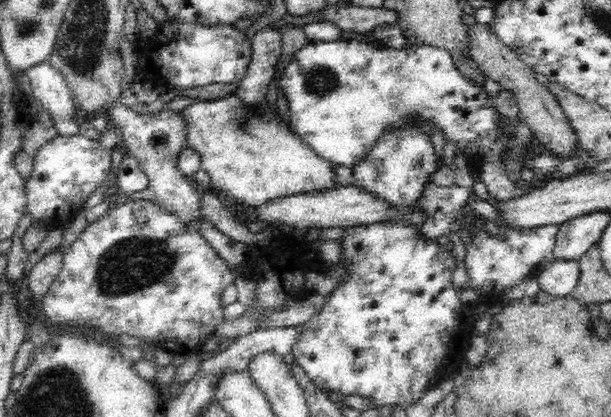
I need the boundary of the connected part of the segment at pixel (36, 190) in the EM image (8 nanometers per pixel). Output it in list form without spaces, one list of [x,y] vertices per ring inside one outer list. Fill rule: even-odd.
[[[82,134],[53,137],[38,149],[33,157],[30,177],[25,180],[26,209],[32,221],[40,221],[48,230],[66,227],[72,215],[80,210],[112,169],[111,155],[98,142]]]

